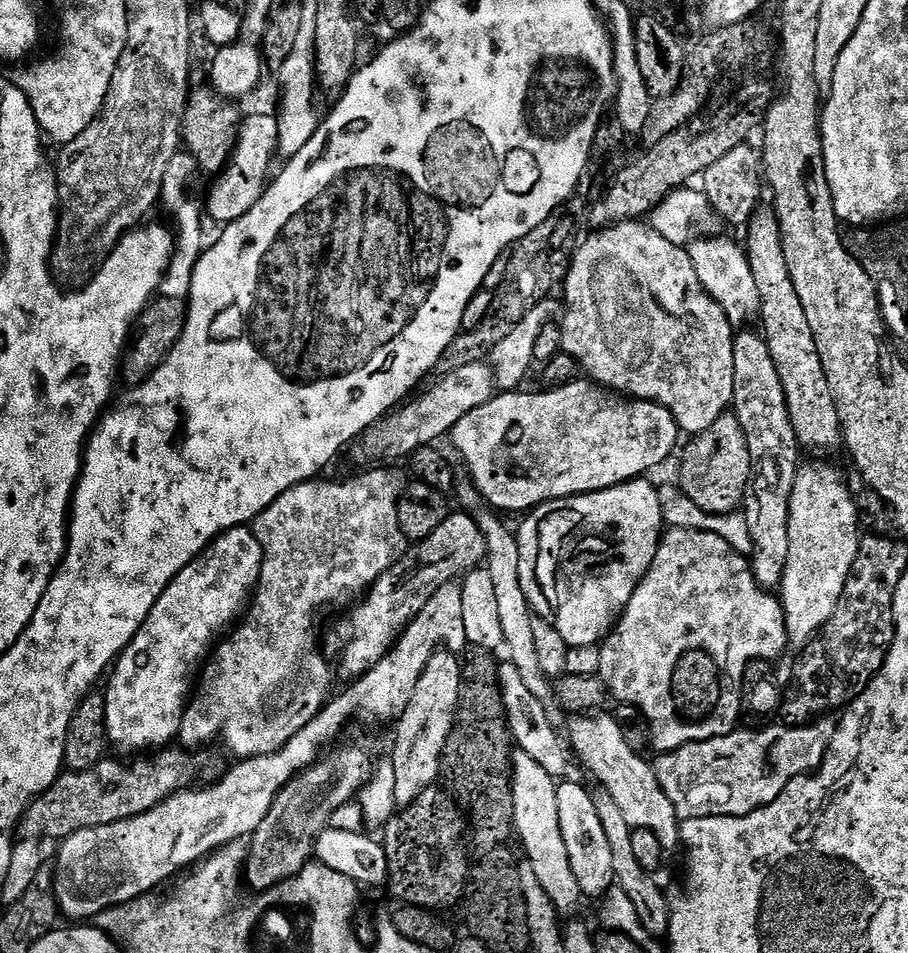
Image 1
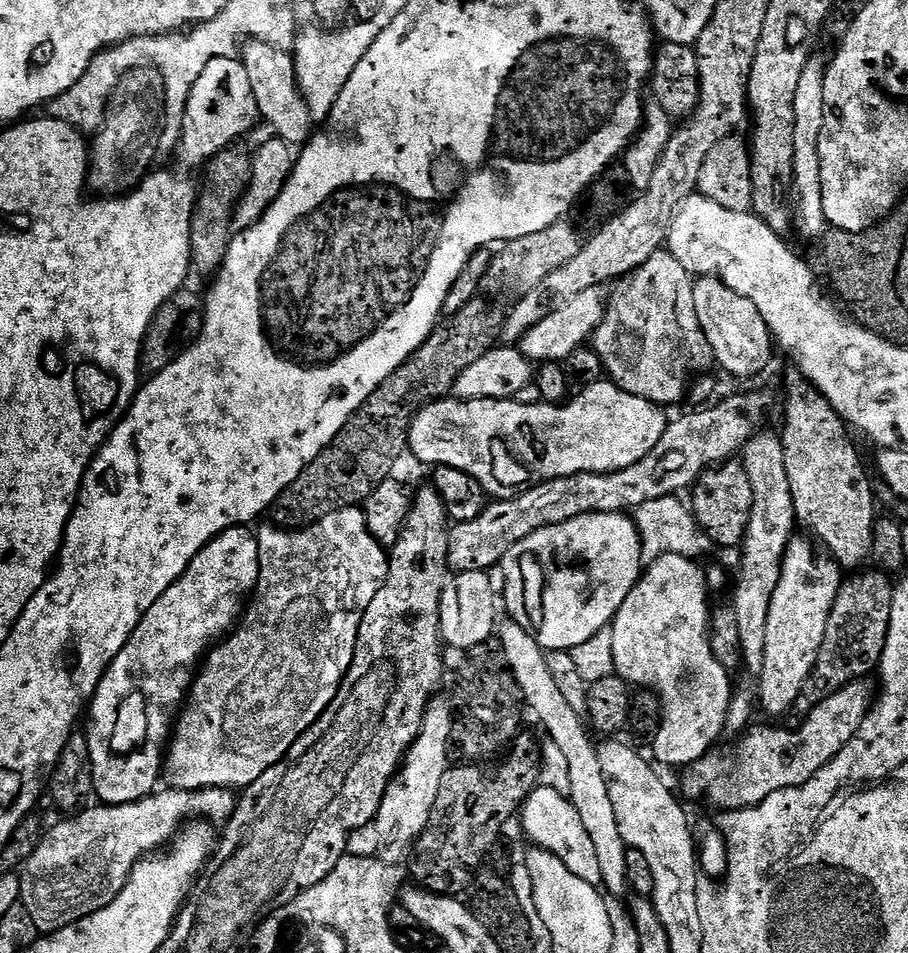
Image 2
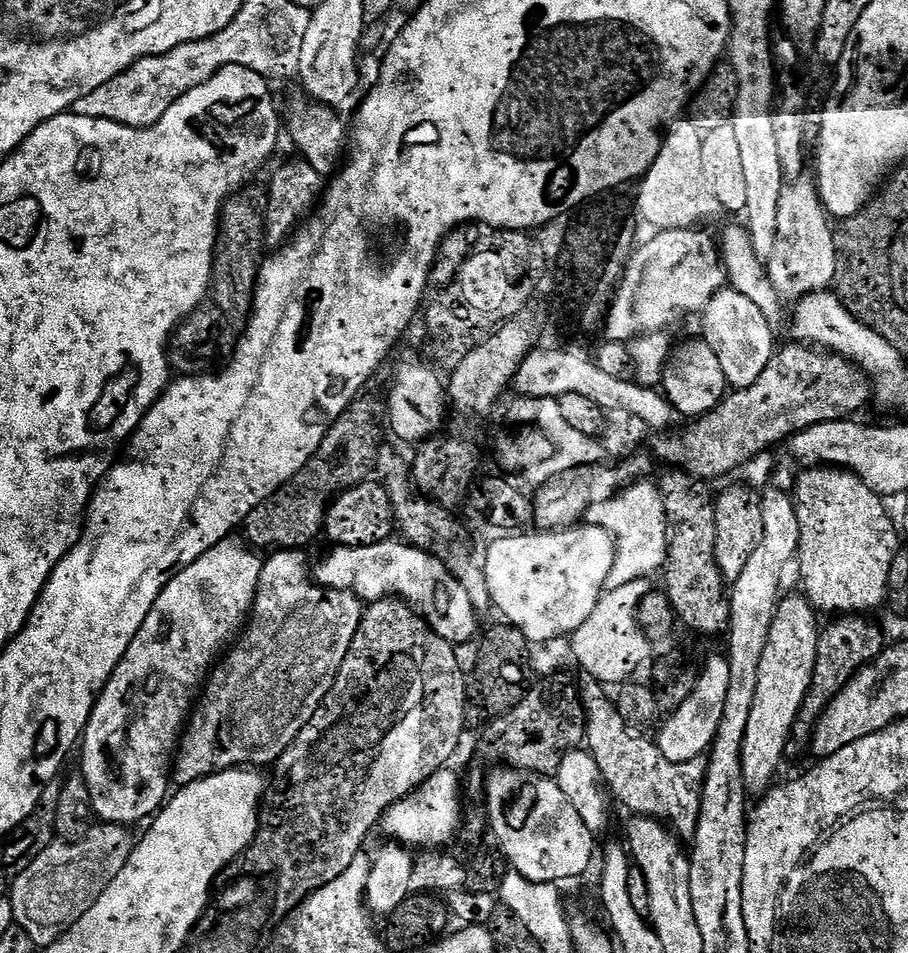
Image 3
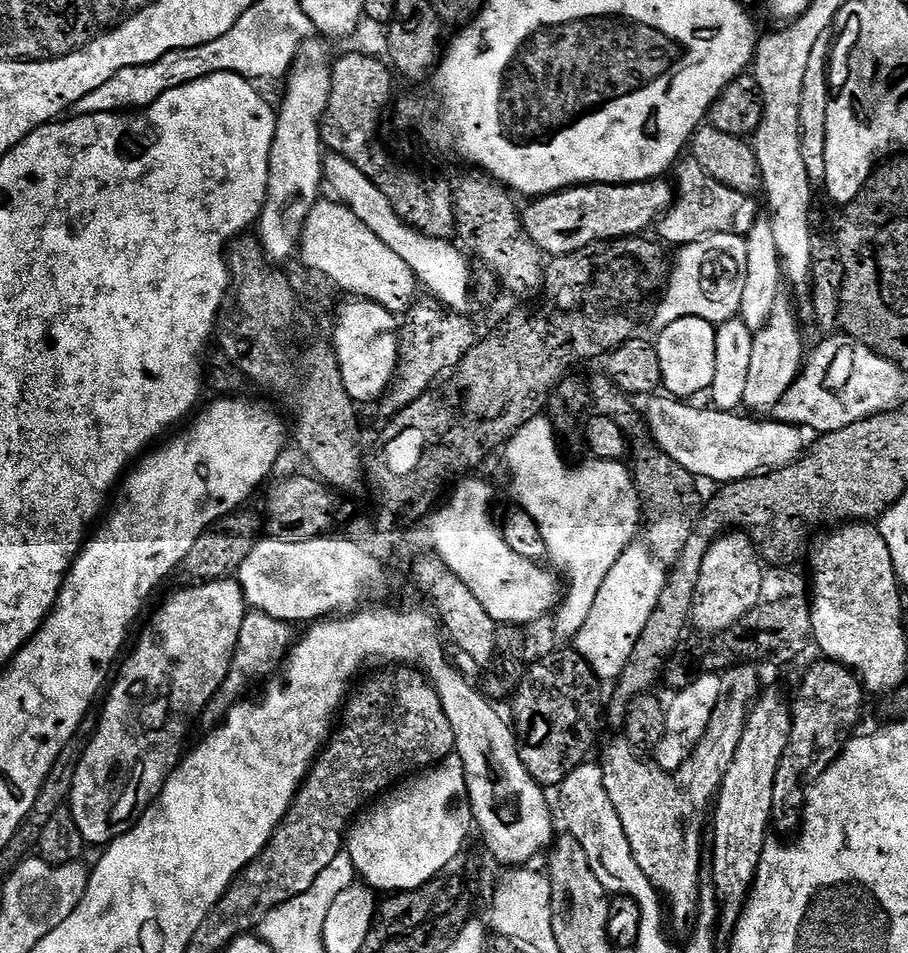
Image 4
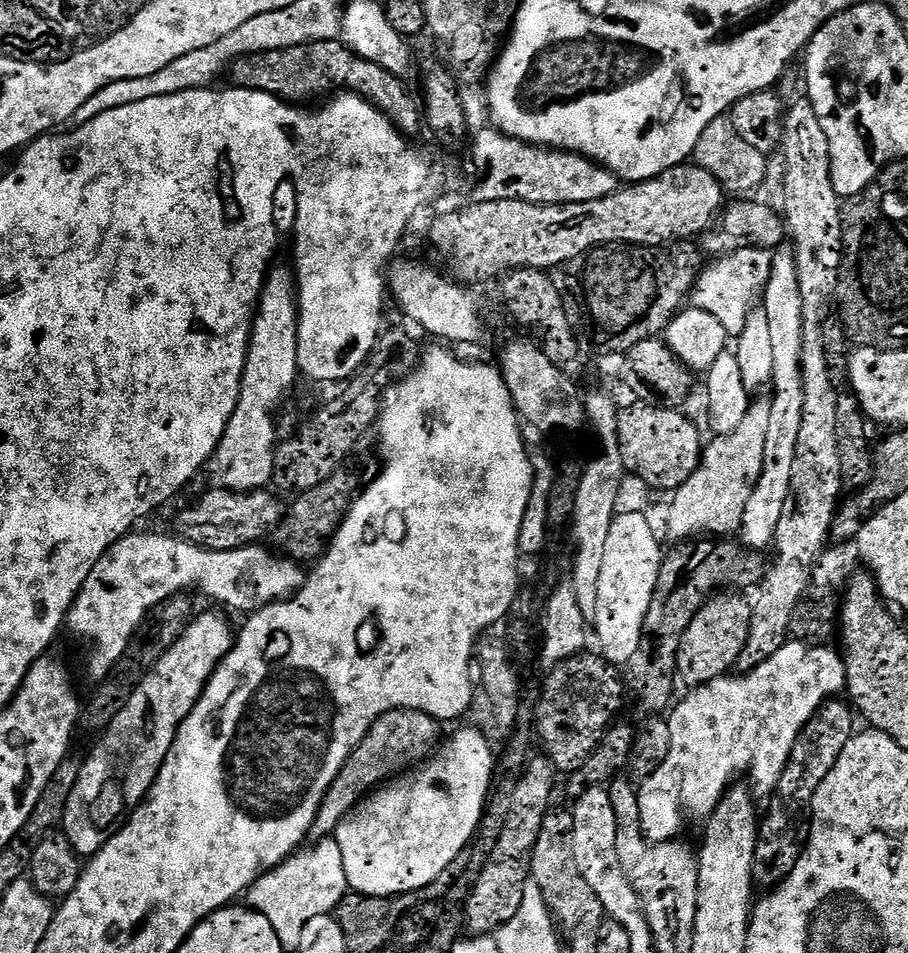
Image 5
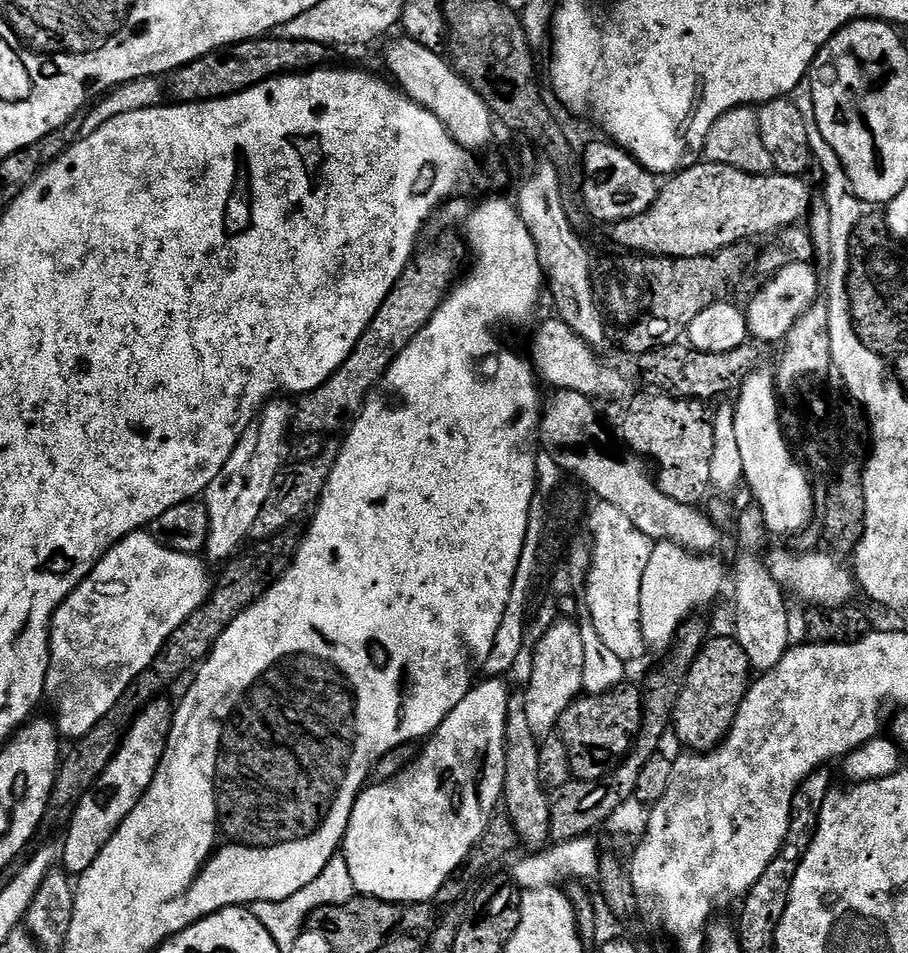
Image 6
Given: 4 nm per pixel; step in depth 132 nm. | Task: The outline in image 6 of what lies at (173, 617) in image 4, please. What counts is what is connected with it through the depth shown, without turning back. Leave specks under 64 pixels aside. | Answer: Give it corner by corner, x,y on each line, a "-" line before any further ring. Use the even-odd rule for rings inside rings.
164,698
150,700
146,707
140,709
140,713
132,719
131,724
123,733
120,747
112,756
111,762
102,770
102,774
96,779
94,786
75,801
70,812
72,821
69,822
68,833
64,836
64,852
62,848
63,871
73,877
83,876
86,870
90,870
90,866
94,866
94,858
98,858
98,854
102,854
106,842
110,842
112,835
122,826
124,819
132,813
134,806
138,806
138,802
144,797
144,791
150,786
150,782
160,765
160,759
164,757
164,749
168,746
168,735
172,729
174,708
171,703
168,705
166,701
167,699

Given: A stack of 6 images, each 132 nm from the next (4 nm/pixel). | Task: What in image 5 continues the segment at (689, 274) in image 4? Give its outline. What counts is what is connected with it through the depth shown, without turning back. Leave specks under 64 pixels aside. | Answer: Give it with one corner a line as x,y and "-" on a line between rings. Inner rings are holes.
743,248
713,259
716,261
709,268
707,265
696,277
690,297
691,307
714,314
729,337
739,338
768,289
772,277
772,257
773,253
767,248

